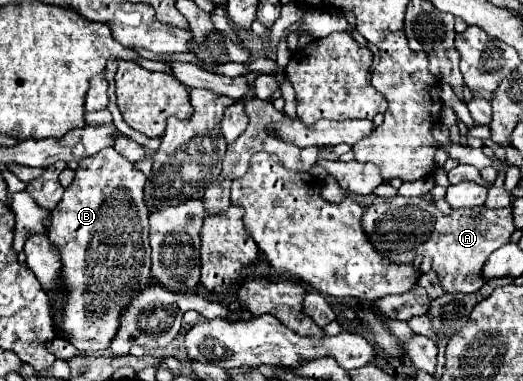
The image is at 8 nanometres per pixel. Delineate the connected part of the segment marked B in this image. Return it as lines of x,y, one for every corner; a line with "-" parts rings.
103,148
95,156
79,162
75,170
73,184
65,188
63,200
53,210
51,228
47,232
49,240
59,248
63,260
63,284
67,294
67,304
63,310
61,330
69,336
69,342
89,356
99,356
109,348
117,326
119,314
149,284
151,270
151,246
149,246
149,210
143,200
145,176
133,162
125,160
115,148

